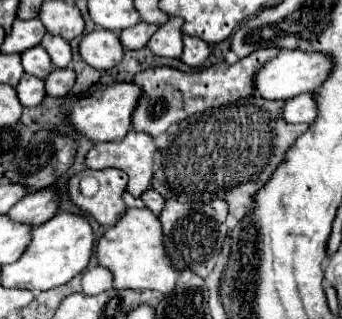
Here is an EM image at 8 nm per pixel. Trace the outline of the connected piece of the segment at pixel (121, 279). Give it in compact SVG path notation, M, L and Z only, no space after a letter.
M128 208L118 226L112 226L104 232L96 246L98 262L112 270L114 288L130 288L130 290L156 290L162 294L170 294L182 272L176 270L168 258L162 240L162 224L160 218L154 216L148 208L136 210Z

